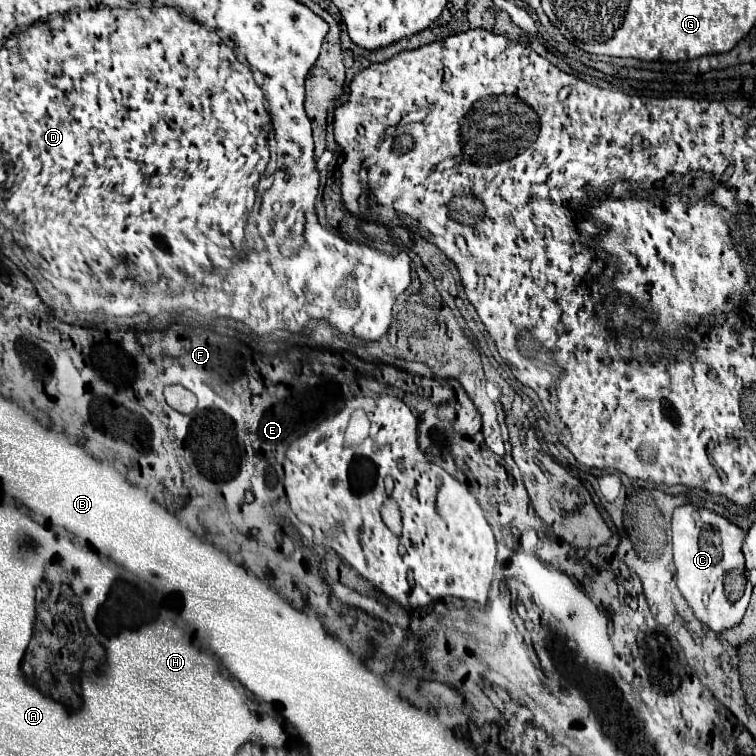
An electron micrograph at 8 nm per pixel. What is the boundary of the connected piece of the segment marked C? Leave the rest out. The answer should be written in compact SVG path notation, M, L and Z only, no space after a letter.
M682 505L672 515L672 553L678 589L698 621L714 633L736 627L750 603L752 583L744 569L744 533L728 519L698 505Z

